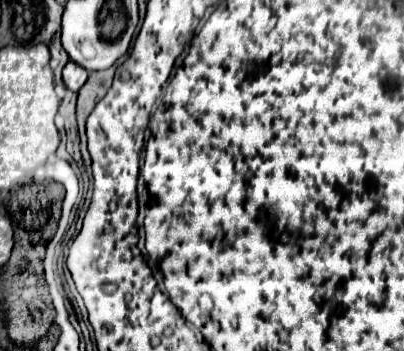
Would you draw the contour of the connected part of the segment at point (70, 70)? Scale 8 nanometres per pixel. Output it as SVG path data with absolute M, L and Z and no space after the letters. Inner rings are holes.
M67 62L67 66L63 68L63 82L69 90L77 92L85 82L87 82L87 72L85 68L81 68L79 64L73 64L73 62Z

